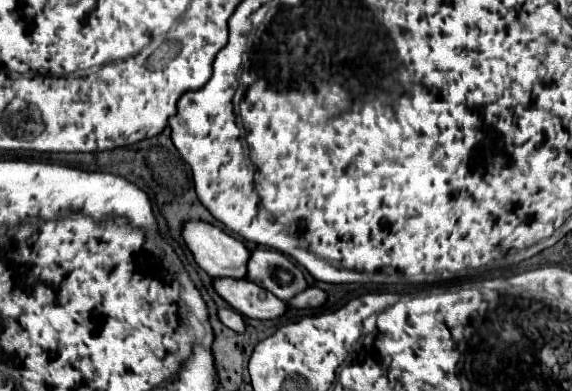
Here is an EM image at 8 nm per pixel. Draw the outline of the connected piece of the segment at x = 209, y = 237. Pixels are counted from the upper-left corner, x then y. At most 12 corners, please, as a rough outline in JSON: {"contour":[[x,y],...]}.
{"contour":[[203,220],[181,236],[213,278],[247,276],[243,242]]}

